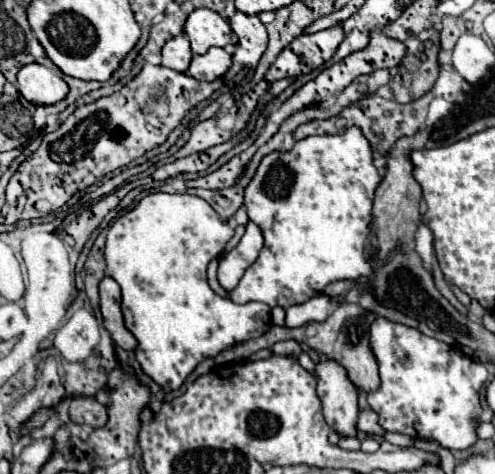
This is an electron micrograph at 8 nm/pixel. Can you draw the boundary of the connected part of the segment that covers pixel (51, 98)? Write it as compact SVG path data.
M39 63L21 67L17 73L19 91L29 103L37 105L55 105L63 101L69 93L69 85L51 69Z

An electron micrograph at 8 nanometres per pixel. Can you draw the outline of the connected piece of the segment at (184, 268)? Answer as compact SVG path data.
M151 193L139 201L139 205L119 217L107 233L105 243L105 273L113 277L123 291L123 317L125 327L139 341L135 357L145 375L149 375L165 393L175 391L193 373L197 363L217 357L221 351L245 343L249 339L261 337L271 327L271 307L265 303L245 303L237 305L231 299L219 297L207 285L207 265L219 255L227 241L233 237L233 229L227 221L219 219L215 209L193 195L169 195Z

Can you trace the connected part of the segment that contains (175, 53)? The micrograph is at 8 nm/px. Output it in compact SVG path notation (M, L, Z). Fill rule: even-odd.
M177 35L177 37L169 39L163 47L163 65L173 71L185 73L189 69L191 57L193 57L193 51L191 51L185 35Z

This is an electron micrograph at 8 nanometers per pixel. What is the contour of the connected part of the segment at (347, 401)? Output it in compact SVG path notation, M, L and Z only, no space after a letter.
M323 359L321 363L317 363L317 395L323 401L323 415L327 425L341 437L357 437L357 417L359 417L359 407L357 407L357 389L355 385L349 381L347 371L331 361L331 359Z

